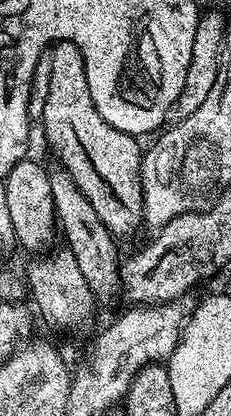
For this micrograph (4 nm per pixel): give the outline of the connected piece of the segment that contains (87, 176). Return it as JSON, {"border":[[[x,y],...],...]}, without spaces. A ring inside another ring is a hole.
{"border":[[[60,39],[58,43],[51,47],[53,62],[51,63],[50,70],[50,82],[49,82],[49,94],[46,96],[45,109],[41,118],[41,125],[43,125],[43,135],[47,138],[47,143],[51,146],[53,154],[59,158],[58,166],[62,170],[67,171],[69,177],[77,185],[77,189],[81,189],[81,193],[85,193],[85,197],[89,197],[89,205],[93,205],[93,209],[97,209],[97,217],[101,217],[103,224],[109,228],[111,234],[116,237],[122,237],[127,235],[135,227],[135,222],[140,222],[141,212],[143,210],[143,201],[141,198],[141,192],[139,189],[139,164],[141,162],[141,147],[138,147],[136,136],[126,135],[121,133],[117,129],[113,129],[105,120],[101,117],[101,113],[97,113],[97,105],[93,105],[93,97],[89,97],[89,81],[87,80],[87,74],[85,73],[85,65],[83,64],[83,58],[81,57],[81,49],[77,49],[77,45],[73,45],[69,41]]]}

